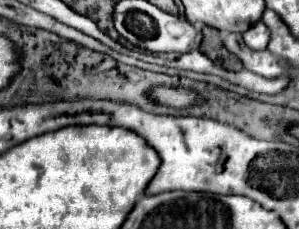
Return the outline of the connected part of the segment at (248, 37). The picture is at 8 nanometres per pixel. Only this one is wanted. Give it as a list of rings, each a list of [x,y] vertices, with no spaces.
[[[258,20],[256,24],[252,24],[246,32],[244,32],[244,42],[252,48],[252,50],[264,50],[270,42],[270,32],[266,28],[266,24],[262,20]]]

